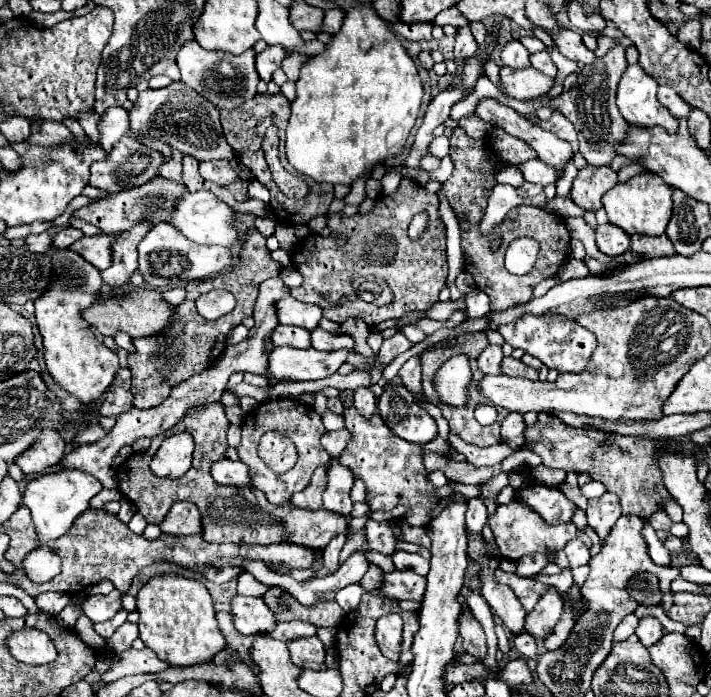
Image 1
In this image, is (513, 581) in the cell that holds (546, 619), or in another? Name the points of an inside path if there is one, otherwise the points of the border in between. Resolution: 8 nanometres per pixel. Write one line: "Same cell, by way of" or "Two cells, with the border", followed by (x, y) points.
Two cells, with the border (526, 613), (531, 612), (531, 610), (533, 610), (533, 608), (537, 605), (537, 602), (549, 590), (554, 589)

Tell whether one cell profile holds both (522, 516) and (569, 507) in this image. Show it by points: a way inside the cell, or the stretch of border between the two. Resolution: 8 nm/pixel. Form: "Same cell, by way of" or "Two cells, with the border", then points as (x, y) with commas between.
Two cells, with the border (515, 499), (523, 501), (533, 512), (539, 514), (549, 524), (557, 525), (568, 523), (569, 520), (572, 520)

